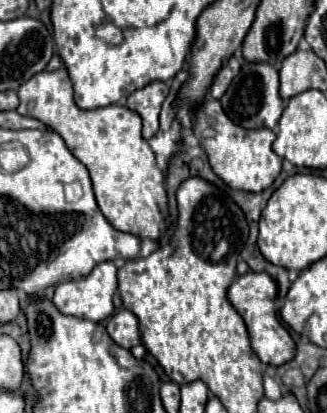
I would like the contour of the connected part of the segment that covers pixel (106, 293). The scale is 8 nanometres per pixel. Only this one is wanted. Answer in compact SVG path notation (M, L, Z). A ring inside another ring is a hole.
M101 262L99 266L93 268L93 272L81 280L65 282L55 288L53 304L61 314L75 316L75 318L85 318L93 322L103 322L113 314L113 294L117 290L117 268L113 262Z

